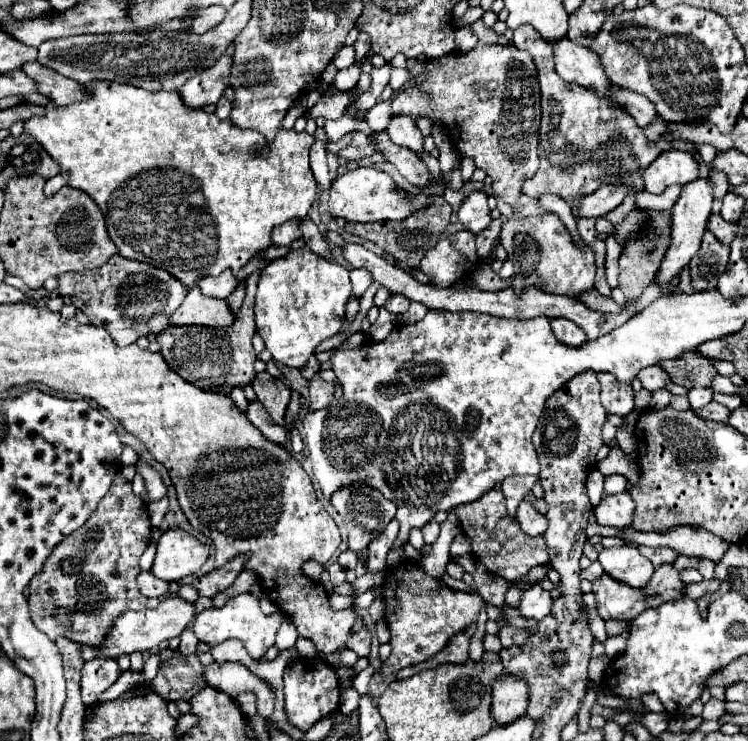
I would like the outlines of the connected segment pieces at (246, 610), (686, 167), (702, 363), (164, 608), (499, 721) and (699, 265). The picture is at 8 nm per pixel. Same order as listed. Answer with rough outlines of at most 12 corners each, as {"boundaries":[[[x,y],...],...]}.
{"boundaries":[[[250,593],[194,619],[210,647],[240,639],[250,657],[274,645],[282,615],[264,615]],[[664,151],[644,171],[644,189],[662,193],[670,185],[698,179],[688,151]],[[686,353],[658,361],[676,385],[710,387],[716,371],[710,359]],[[166,597],[126,611],[98,645],[102,659],[180,637],[194,605]],[[500,675],[492,687],[494,725],[526,713],[526,681]],[[704,233],[690,261],[692,287],[712,291],[730,249]]]}

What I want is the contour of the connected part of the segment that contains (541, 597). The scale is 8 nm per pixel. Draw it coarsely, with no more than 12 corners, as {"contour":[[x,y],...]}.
{"contour":[[540,585],[524,591],[516,609],[522,617],[542,619],[550,613],[550,593]]}

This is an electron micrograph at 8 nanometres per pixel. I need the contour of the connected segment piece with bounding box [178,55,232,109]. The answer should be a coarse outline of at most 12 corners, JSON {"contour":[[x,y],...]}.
{"contour":[[222,55],[180,89],[184,105],[216,103],[230,85],[232,59]]}

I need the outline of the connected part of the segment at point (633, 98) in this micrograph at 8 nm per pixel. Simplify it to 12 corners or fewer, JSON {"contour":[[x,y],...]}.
{"contour":[[622,89],[628,113],[642,129],[658,117],[654,105],[642,95]]}

